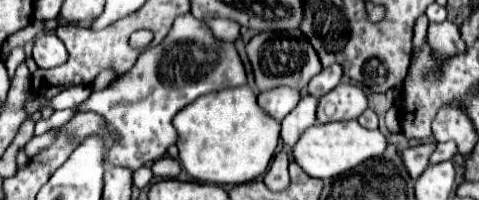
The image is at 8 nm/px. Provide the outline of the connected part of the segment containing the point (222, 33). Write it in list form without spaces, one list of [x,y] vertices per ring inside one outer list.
[[[209,18],[209,20],[203,20],[203,22],[213,32],[213,36],[217,36],[217,40],[235,42],[239,38],[241,26],[233,20],[229,20],[229,18]]]

